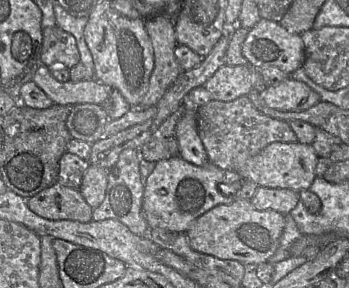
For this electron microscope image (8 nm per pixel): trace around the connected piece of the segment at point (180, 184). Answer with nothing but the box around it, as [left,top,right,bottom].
[142,155,235,232]

